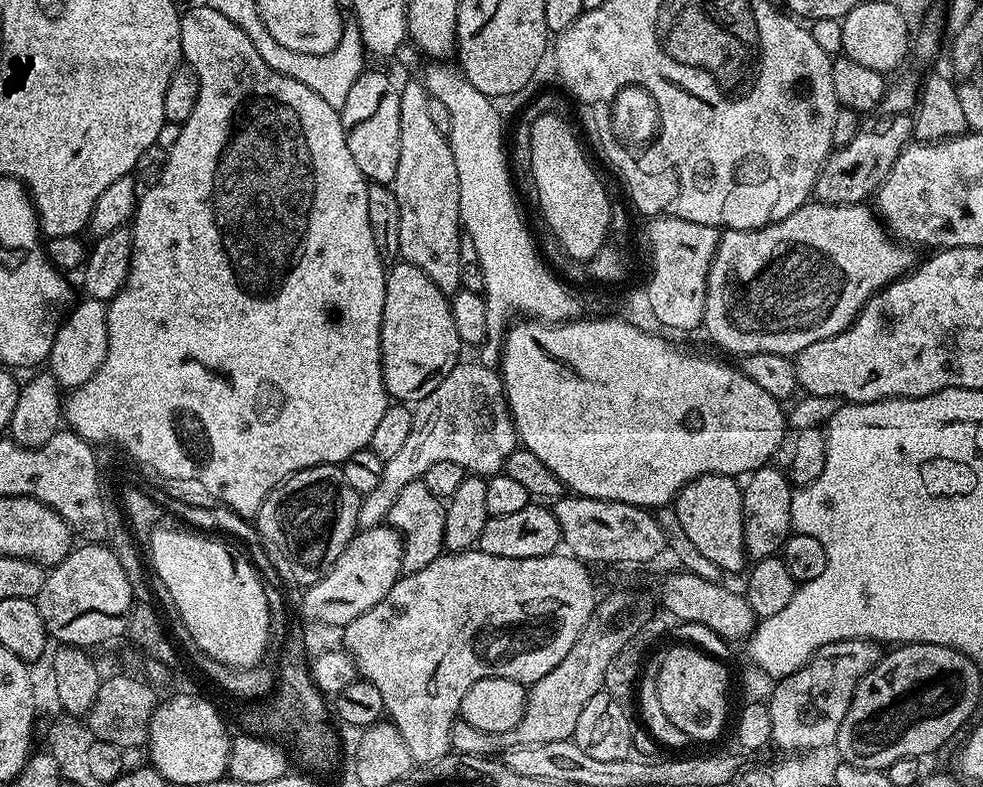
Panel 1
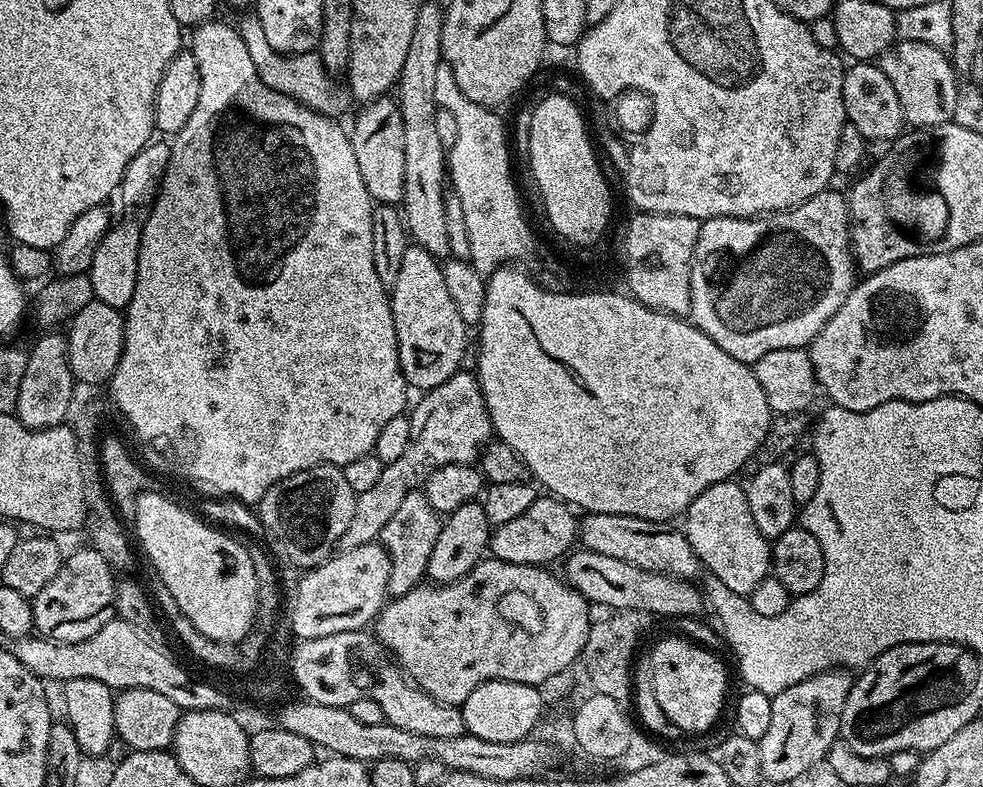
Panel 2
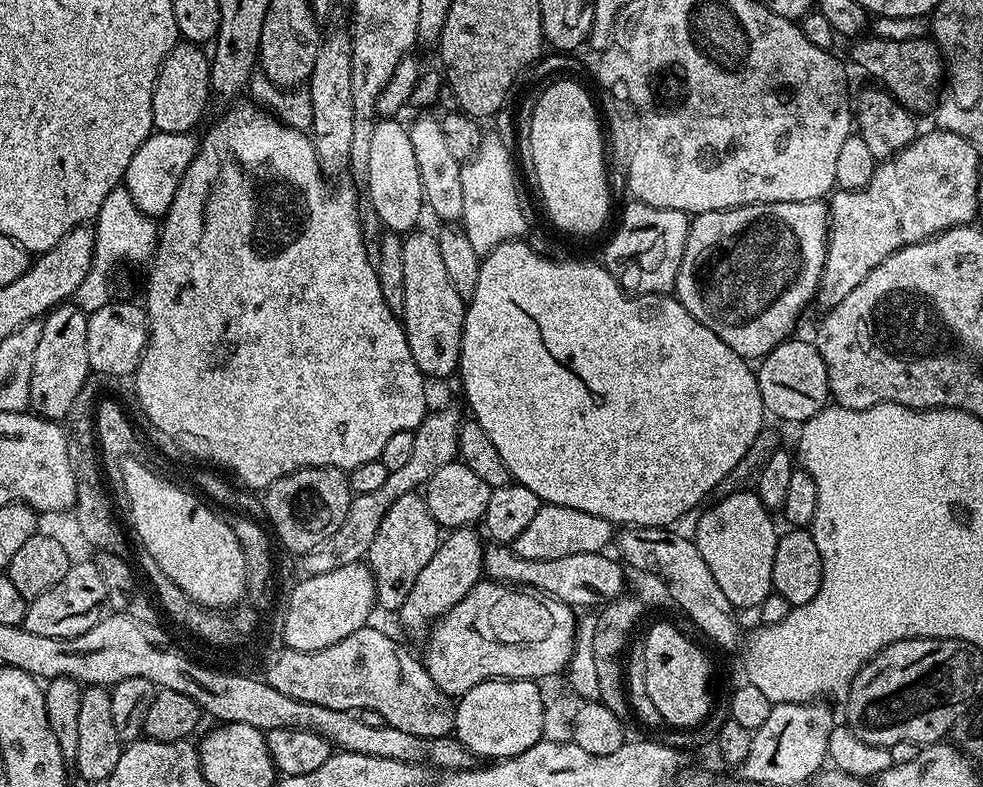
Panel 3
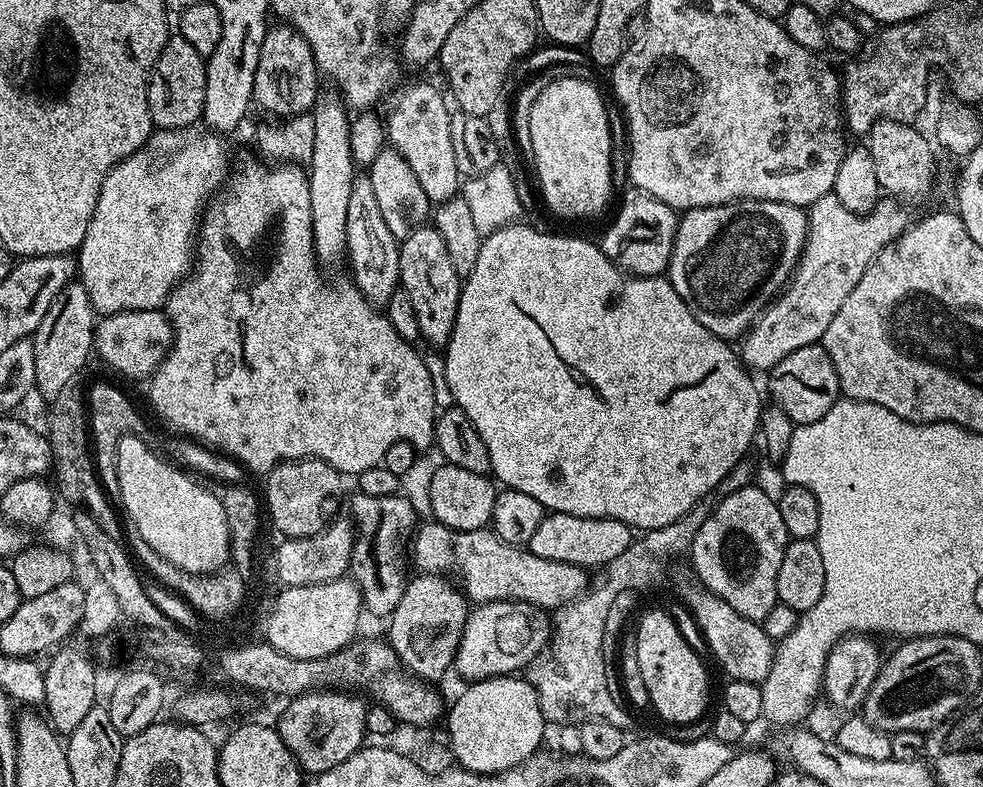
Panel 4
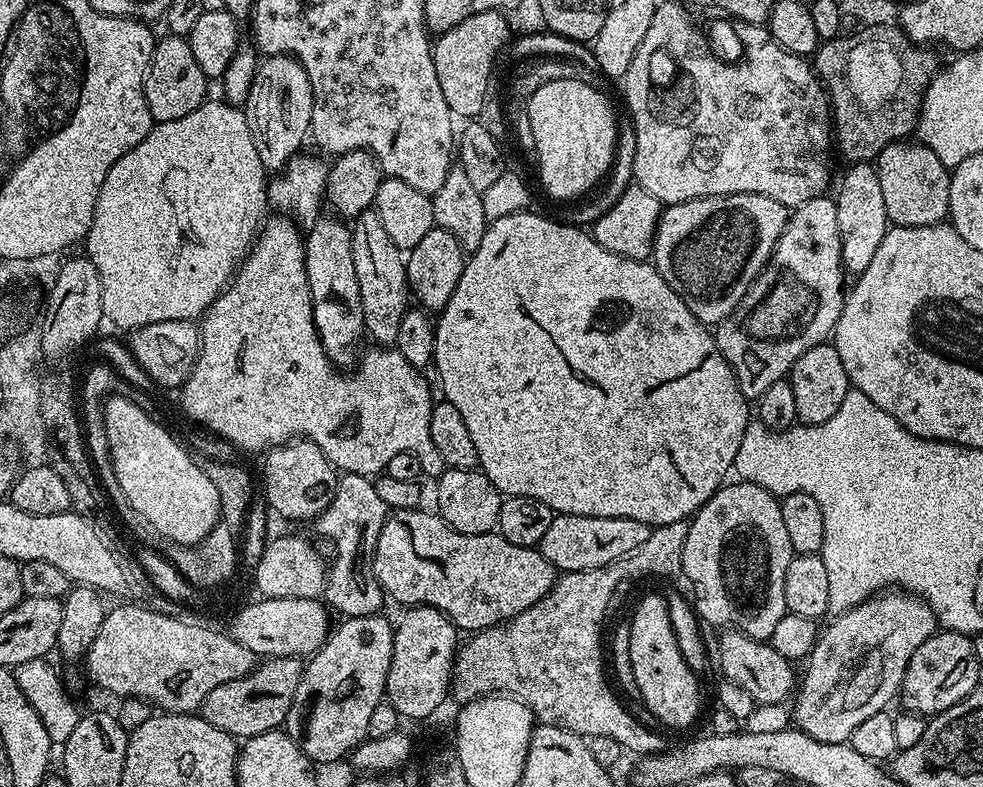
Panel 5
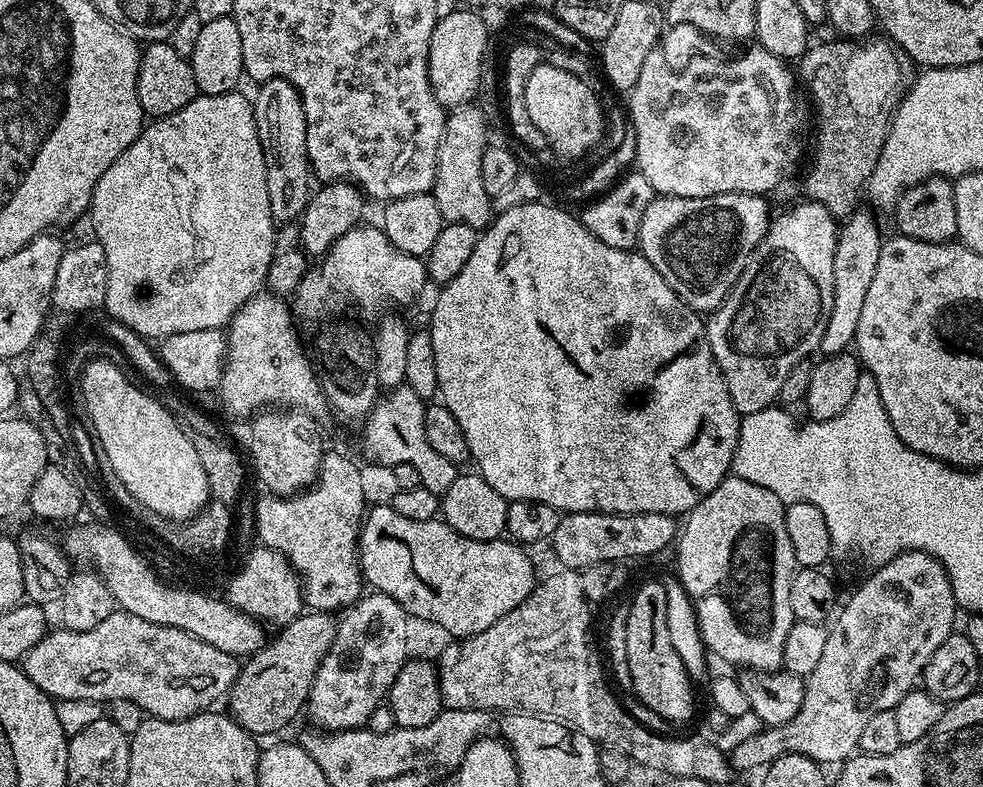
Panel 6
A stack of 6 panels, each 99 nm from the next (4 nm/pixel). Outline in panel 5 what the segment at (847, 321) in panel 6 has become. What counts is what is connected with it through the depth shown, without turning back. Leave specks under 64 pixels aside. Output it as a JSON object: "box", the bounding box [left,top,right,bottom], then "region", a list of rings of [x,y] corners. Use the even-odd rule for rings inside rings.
{"box":[834,162,890,274],"region":[[[854,162],[848,168],[840,180],[840,189],[834,192],[836,225],[840,231],[840,263],[844,265],[845,273],[859,274],[870,266],[878,246],[882,246],[882,238],[889,230],[890,221],[875,163]]]}

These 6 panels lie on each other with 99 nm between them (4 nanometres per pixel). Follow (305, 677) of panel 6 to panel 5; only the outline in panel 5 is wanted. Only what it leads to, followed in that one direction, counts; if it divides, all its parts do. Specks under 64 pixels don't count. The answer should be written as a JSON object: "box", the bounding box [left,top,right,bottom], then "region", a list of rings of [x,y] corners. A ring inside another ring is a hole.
{"box":[199,656,304,738],"region":[[[278,656],[257,663],[249,676],[234,678],[234,682],[222,682],[222,686],[214,686],[210,694],[200,704],[199,716],[210,726],[218,726],[233,738],[247,738],[275,732],[281,727],[290,710],[290,702],[294,702],[294,690],[298,690],[300,676],[304,672],[304,664],[295,656]]]}

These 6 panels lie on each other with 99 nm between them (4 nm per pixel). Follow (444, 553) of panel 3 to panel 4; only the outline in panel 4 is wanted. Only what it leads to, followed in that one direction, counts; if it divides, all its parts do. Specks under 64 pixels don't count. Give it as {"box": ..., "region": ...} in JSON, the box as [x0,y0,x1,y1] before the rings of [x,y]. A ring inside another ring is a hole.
{"box":[386,574,470,682],"region":[[[416,574],[404,587],[402,598],[387,621],[386,639],[417,680],[437,682],[453,667],[456,650],[464,633],[470,611],[469,601],[444,574]]]}

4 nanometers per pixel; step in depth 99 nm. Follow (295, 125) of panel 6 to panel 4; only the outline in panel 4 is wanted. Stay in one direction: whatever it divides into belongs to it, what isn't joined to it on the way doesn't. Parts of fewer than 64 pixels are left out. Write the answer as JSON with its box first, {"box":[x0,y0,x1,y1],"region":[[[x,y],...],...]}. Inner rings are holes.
{"box":[253,22,318,118],"region":[[[283,22],[269,27],[258,54],[258,70],[254,70],[253,101],[257,105],[261,104],[272,118],[291,118],[311,113],[318,99],[316,79],[318,73],[314,54],[306,38]]]}

